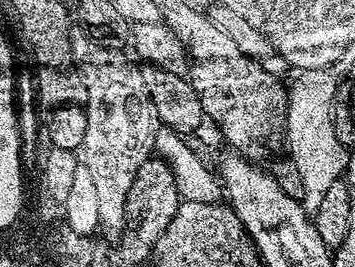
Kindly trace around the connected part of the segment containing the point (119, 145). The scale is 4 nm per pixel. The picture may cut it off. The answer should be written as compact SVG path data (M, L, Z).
M80 26L70 31L69 38L73 61L83 78L83 86L87 86L87 102L84 105L87 114L87 138L83 138L79 156L95 185L99 202L100 227L120 229L125 223L127 190L131 190L131 182L135 182L139 166L143 166L143 162L147 162L154 155L157 132L163 125L155 110L155 102L151 102L151 94L147 94L147 82L143 82L141 68L132 59L129 61L124 56L126 54L124 51L95 43Z

